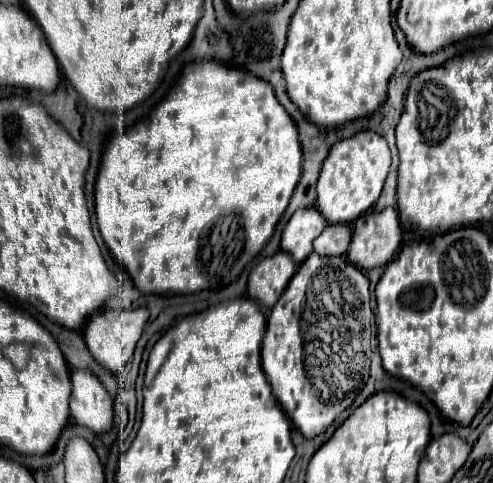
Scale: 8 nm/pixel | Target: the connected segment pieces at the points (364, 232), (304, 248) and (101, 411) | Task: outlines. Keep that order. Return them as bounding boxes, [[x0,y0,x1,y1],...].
[[347,207,401,269],[281,207,327,263],[71,371,113,433]]

